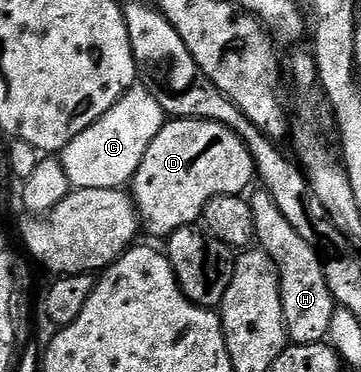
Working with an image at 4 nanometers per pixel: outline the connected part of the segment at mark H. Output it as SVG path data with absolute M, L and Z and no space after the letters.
M254 192L250 196L256 227L254 240L274 262L276 273L280 276L282 314L289 341L292 344L321 343L327 337L332 311L338 305L330 294L330 286L326 286L326 274L320 265L320 255L312 249L310 242L300 237L298 230L294 230L290 222L286 222L286 218L282 218L278 206L274 206L267 192Z

